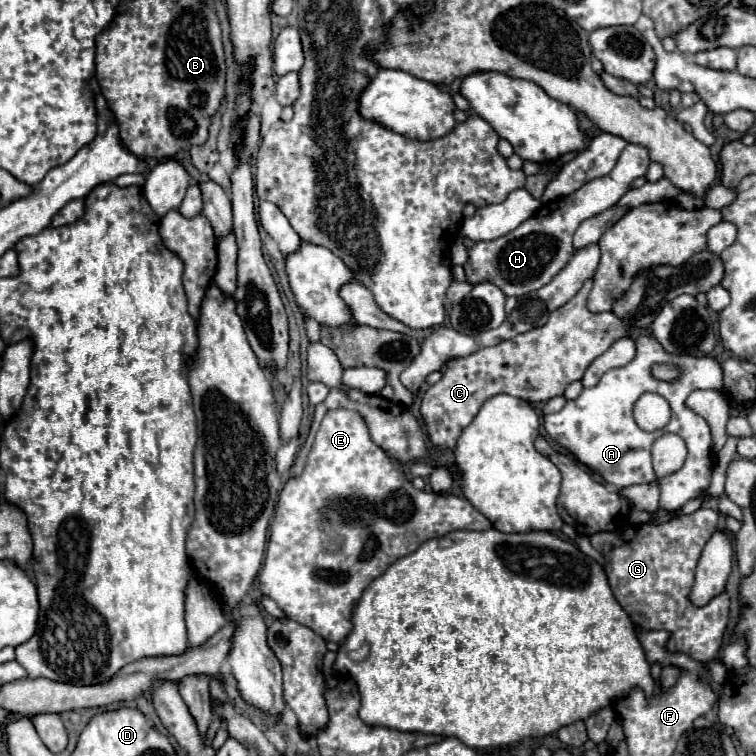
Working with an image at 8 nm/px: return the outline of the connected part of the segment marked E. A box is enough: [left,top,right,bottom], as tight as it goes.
[258,410,490,644]

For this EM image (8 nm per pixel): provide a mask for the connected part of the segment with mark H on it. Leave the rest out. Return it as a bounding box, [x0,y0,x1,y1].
[464,144,650,296]

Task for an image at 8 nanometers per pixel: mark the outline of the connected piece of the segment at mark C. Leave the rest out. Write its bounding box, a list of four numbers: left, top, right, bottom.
[420,278,628,448]

